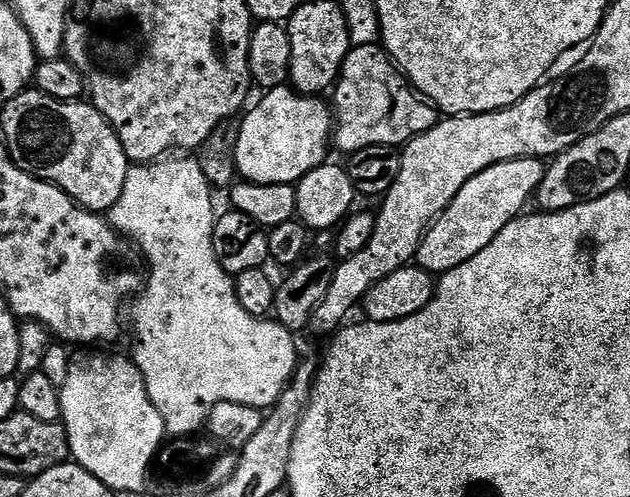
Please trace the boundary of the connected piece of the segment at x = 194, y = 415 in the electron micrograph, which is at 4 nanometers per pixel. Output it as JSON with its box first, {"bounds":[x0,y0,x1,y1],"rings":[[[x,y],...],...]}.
{"bounds":[108,158,300,438],"rings":[[[166,158],[161,162],[151,162],[148,164],[139,164],[137,166],[131,167],[128,178],[124,182],[124,190],[120,194],[120,198],[116,202],[116,206],[112,206],[108,213],[108,219],[114,231],[121,234],[127,241],[133,242],[140,249],[141,255],[144,257],[145,263],[146,260],[150,263],[150,272],[148,268],[148,279],[144,284],[144,291],[133,301],[134,304],[134,328],[138,331],[138,345],[134,348],[134,353],[132,353],[132,359],[134,365],[139,368],[142,372],[142,377],[146,383],[146,389],[148,390],[148,398],[152,398],[152,406],[156,406],[156,410],[160,410],[160,418],[164,418],[164,426],[166,427],[166,435],[170,438],[190,438],[195,434],[194,431],[198,427],[205,425],[210,416],[210,411],[217,403],[220,402],[232,402],[232,403],[243,403],[244,406],[250,406],[254,408],[259,408],[261,410],[268,410],[268,408],[274,408],[277,405],[280,394],[290,385],[290,379],[294,376],[294,372],[298,369],[300,363],[300,357],[298,357],[298,344],[296,341],[295,333],[288,331],[284,325],[279,324],[277,319],[274,318],[263,318],[261,316],[253,316],[248,314],[248,310],[244,310],[244,306],[240,306],[240,298],[236,298],[236,290],[234,289],[234,277],[230,273],[225,272],[224,269],[220,266],[220,262],[216,258],[216,250],[214,249],[214,221],[216,219],[216,211],[214,212],[214,200],[210,197],[212,194],[212,187],[209,181],[206,180],[204,172],[201,169],[201,166],[198,165],[197,159],[191,158],[191,160],[170,160],[174,158]]]}

